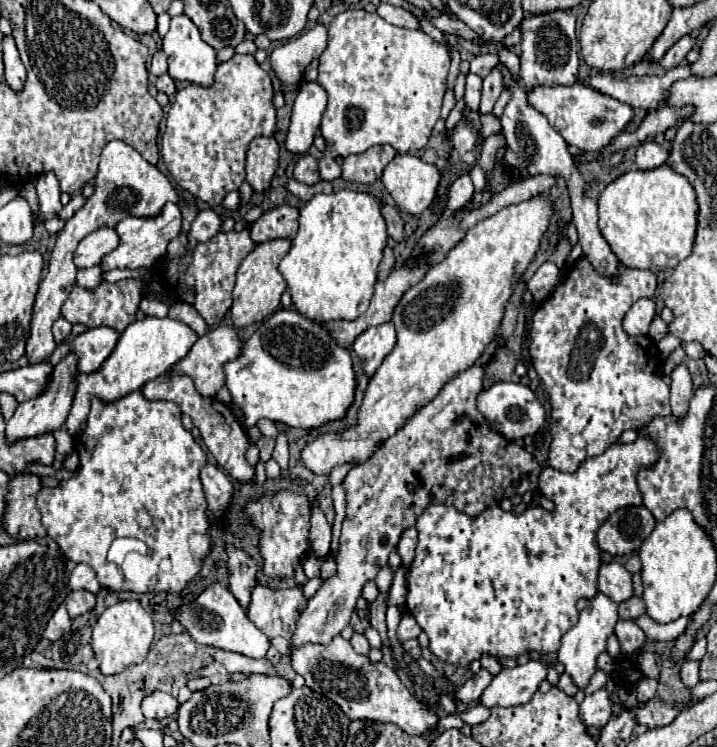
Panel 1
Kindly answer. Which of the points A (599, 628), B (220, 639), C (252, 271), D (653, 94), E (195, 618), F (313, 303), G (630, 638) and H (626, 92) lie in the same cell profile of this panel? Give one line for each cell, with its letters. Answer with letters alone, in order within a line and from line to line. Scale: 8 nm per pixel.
A
B E
C
D H
F
G

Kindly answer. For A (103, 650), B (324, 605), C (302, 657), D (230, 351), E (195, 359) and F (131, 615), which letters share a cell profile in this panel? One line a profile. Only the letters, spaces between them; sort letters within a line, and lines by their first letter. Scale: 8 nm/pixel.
A F
B
C
D E

